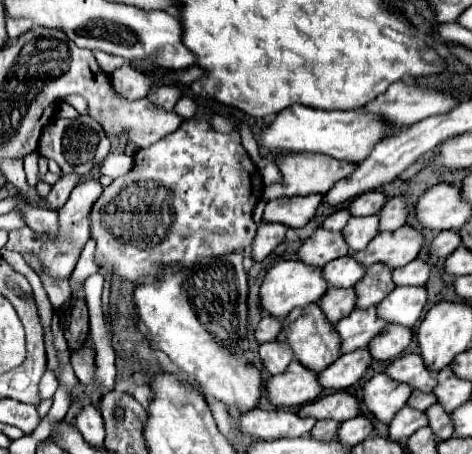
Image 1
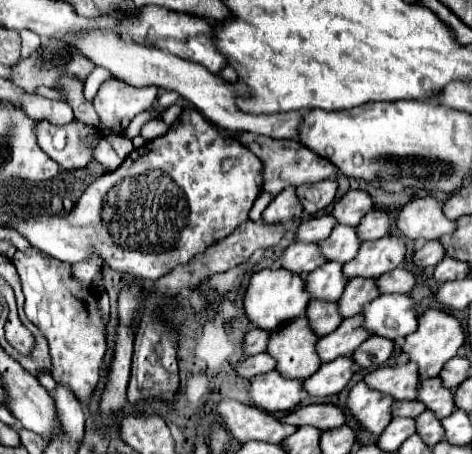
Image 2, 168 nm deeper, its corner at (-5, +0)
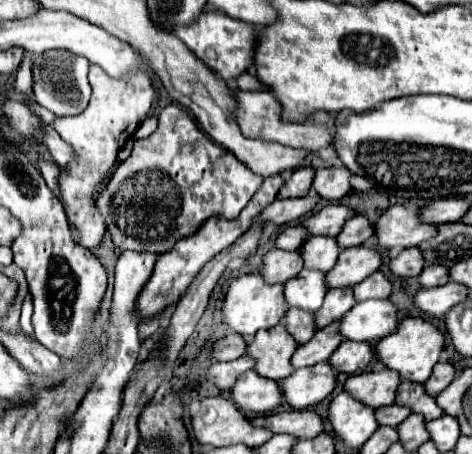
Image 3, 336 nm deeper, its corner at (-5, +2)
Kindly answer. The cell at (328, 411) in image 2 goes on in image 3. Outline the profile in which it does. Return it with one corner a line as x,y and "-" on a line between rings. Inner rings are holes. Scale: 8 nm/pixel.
288,410
254,418
252,424
272,430
274,434
294,434
296,438
314,438
324,432
324,420
314,410

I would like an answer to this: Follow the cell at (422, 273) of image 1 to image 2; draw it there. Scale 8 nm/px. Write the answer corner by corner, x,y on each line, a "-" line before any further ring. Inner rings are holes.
394,268
392,272
376,278
376,288
380,294
408,294
414,288
414,282
414,274
410,274
406,268

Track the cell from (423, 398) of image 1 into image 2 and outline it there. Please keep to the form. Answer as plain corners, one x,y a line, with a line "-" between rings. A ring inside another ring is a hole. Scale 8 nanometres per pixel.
398,400
392,404
392,416
398,416
398,418
416,418
424,410
426,406
418,400

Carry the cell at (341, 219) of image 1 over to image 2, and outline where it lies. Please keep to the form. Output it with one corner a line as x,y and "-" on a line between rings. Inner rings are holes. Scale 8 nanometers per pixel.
330,214
308,218
308,220
300,222
300,226
296,230
296,240
298,242
306,242
306,244
320,242
332,232
334,226
336,226
336,220

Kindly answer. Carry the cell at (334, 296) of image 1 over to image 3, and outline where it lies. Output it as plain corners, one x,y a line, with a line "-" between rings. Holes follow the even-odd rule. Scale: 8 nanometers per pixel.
298,308
288,310
288,314
282,320
282,324
286,324
286,328
290,330
290,334
294,334
294,338
300,344
308,342
316,334
316,330
318,330
316,328
316,322
314,322
314,312
298,310

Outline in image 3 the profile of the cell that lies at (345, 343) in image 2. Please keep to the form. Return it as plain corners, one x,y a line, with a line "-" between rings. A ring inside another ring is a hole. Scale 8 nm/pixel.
332,322
330,326
318,330
318,334
314,334
314,338
306,344
302,344
296,352
294,352
294,366
296,368
304,368
304,366
314,366
318,362
326,362
326,358
330,358
330,354
334,354
334,350
344,342
344,336
340,334
340,326
338,322

